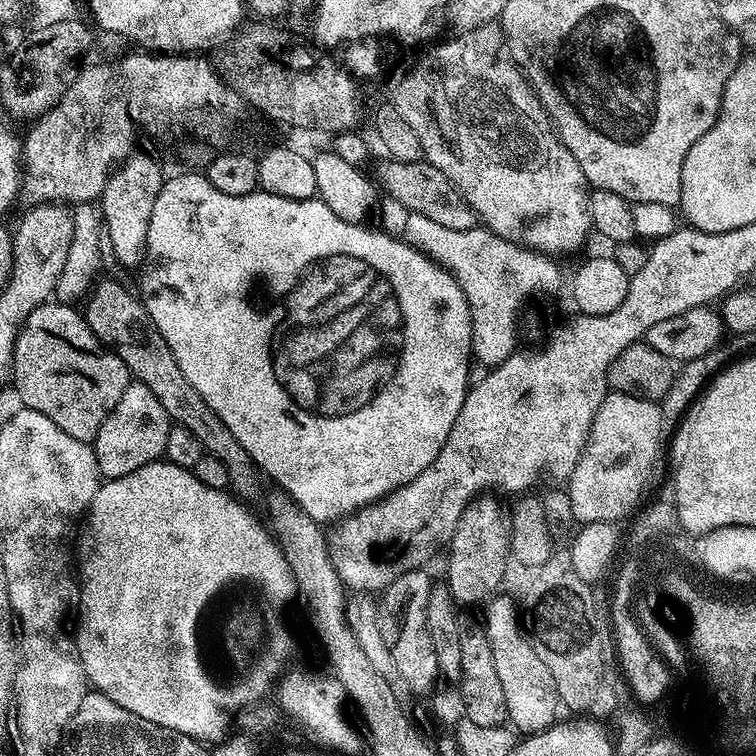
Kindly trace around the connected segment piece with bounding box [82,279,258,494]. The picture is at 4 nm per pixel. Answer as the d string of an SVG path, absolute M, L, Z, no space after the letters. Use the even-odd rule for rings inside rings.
M101 279L92 288L87 297L86 305L88 309L83 309L82 315L88 321L90 330L104 344L111 346L122 358L122 362L128 368L129 373L139 383L150 386L154 398L162 402L162 410L166 410L169 421L173 425L190 430L198 442L202 442L205 453L218 458L228 468L231 491L236 494L240 492L252 492L256 488L256 476L258 469L252 463L250 454L242 450L238 438L230 434L228 426L206 406L202 394L190 386L190 381L186 374L178 366L174 354L170 354L170 346L166 346L166 338L158 334L154 322L148 317L148 312L144 305L140 303L140 297L135 291L123 288L116 280Z

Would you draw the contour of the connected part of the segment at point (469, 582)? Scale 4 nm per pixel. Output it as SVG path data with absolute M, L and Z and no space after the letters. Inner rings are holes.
M480 494L468 503L447 549L449 552L446 583L460 606L476 604L479 600L487 601L497 591L495 588L503 582L504 571L507 570L508 564L510 565L512 547L509 513L492 496L495 495Z

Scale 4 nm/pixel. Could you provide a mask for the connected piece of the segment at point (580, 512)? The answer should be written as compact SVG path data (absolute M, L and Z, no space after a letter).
M609 391L594 414L584 449L566 480L577 525L616 520L621 512L631 512L641 503L640 495L646 492L644 478L653 471L652 463L660 452L660 432L664 431L659 403Z

